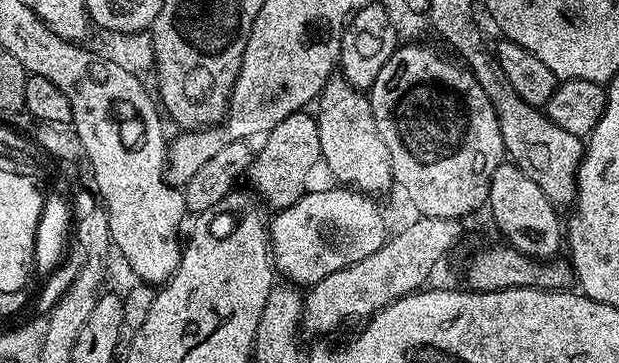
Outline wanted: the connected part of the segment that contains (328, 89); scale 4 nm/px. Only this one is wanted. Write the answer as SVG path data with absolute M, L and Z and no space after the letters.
M332 78L323 87L317 101L317 119L321 134L321 160L336 176L340 185L364 194L387 192L393 188L389 149L373 122L371 97L366 91L353 87L347 80Z

